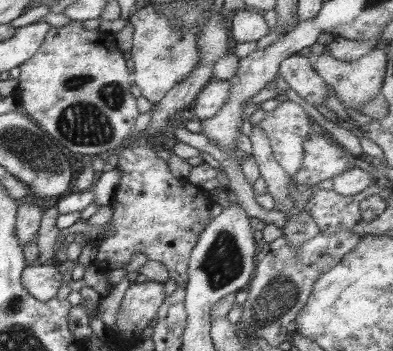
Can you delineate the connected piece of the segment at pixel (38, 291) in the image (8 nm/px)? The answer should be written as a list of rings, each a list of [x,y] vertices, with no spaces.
[[[27,266],[21,272],[21,282],[27,288],[27,292],[39,300],[39,302],[47,302],[47,300],[55,300],[57,288],[61,284],[61,274],[53,268],[53,266]]]

